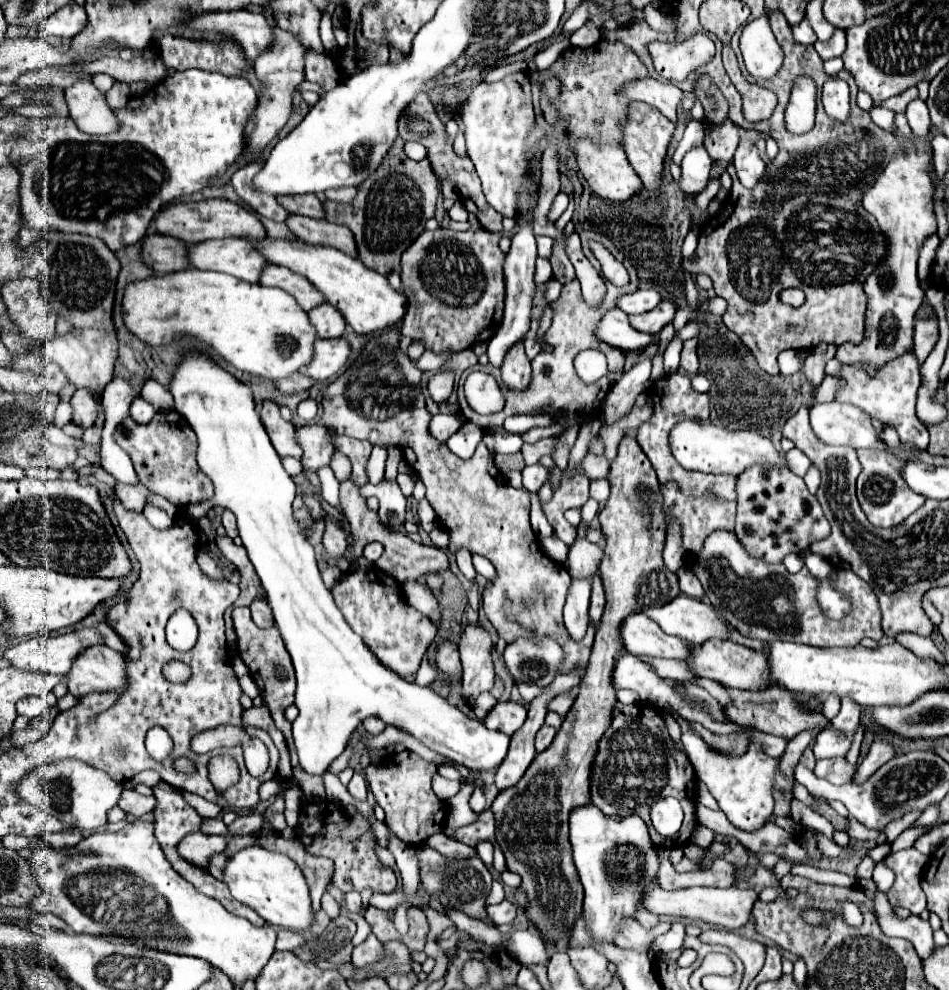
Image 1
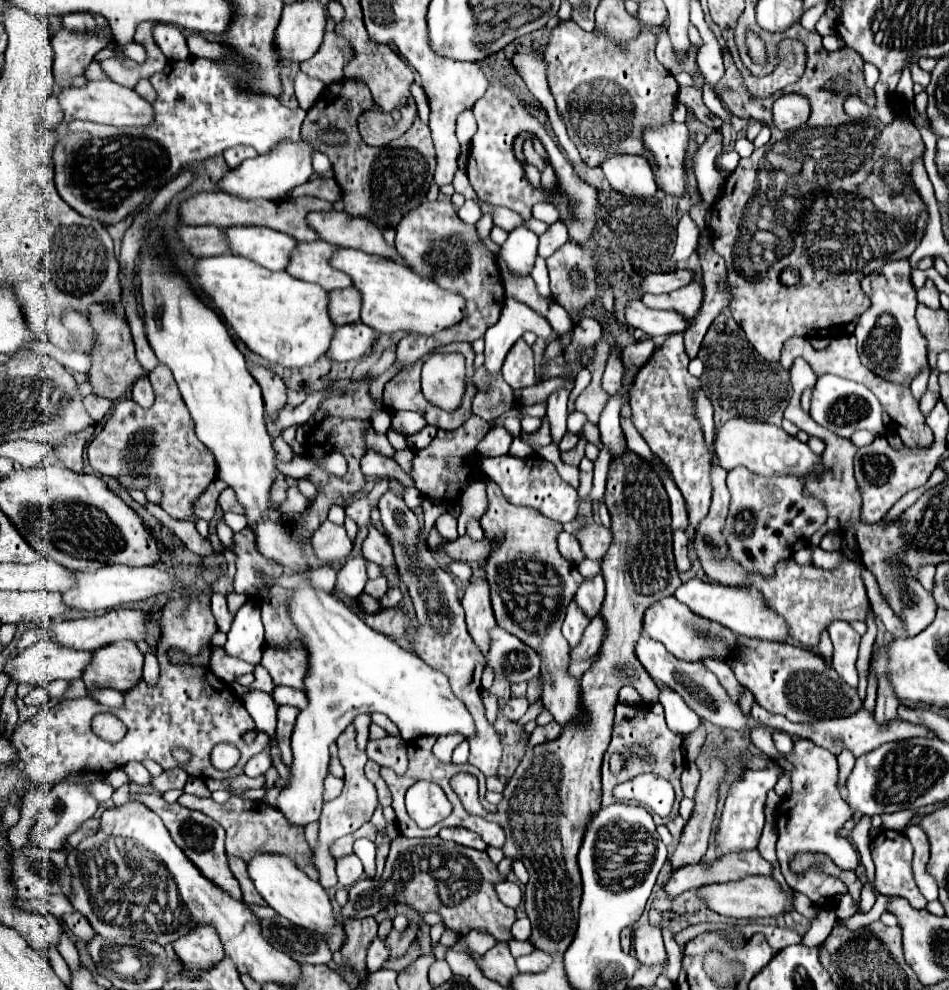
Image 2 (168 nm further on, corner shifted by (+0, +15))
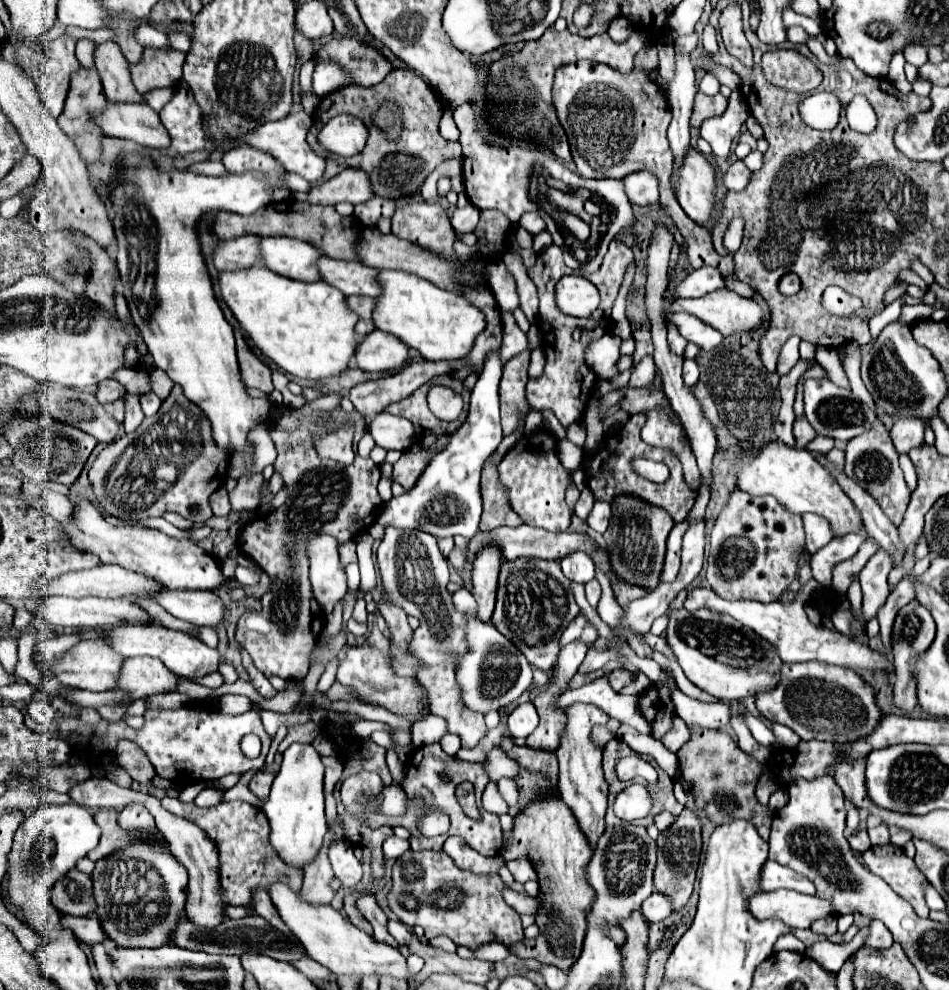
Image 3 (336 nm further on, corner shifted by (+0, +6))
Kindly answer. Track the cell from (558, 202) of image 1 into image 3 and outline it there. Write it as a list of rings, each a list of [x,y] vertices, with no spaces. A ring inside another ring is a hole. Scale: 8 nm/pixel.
[[[524,213],[522,215],[522,219],[518,221],[518,225],[520,227],[524,227],[526,231],[530,231],[530,233],[542,233],[546,227],[544,227],[544,221],[542,221],[542,217],[538,215],[538,213]]]

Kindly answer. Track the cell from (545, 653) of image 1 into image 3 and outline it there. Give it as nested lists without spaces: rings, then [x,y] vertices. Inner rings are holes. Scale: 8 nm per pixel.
[[[462,587],[452,595],[454,607],[464,613],[466,617],[466,643],[468,653],[458,661],[458,685],[462,689],[462,703],[474,711],[488,713],[498,711],[518,699],[532,683],[532,669],[528,659],[508,641],[492,623],[480,621],[476,615],[476,601],[474,597]]]

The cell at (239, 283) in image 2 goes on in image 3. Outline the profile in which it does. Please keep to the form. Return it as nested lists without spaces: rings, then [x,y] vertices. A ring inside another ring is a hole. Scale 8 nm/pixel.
[[[254,265],[242,271],[222,271],[220,291],[242,329],[278,369],[314,381],[340,375],[348,369],[358,347],[354,331],[358,315],[348,309],[346,295],[340,289],[324,281],[290,281],[264,265]]]

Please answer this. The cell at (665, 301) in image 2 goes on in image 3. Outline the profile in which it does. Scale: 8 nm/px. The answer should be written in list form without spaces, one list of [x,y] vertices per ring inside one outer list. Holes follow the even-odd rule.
[[[718,289],[718,291],[712,291],[698,299],[678,299],[670,305],[670,311],[686,311],[686,313],[698,317],[700,321],[704,321],[706,325],[714,327],[716,331],[720,331],[722,335],[750,333],[750,331],[760,329],[764,323],[764,313],[762,313],[760,305],[754,299],[742,297],[730,289]]]

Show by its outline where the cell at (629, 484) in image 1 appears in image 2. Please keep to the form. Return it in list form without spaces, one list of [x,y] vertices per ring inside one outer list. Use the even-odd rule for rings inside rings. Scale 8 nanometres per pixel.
[[[628,448],[610,464],[604,504],[612,518],[612,544],[602,558],[606,598],[600,616],[606,620],[606,638],[598,650],[598,660],[580,678],[582,708],[586,708],[588,722],[562,728],[558,740],[528,746],[514,776],[504,786],[496,814],[492,814],[492,820],[502,824],[506,832],[504,856],[522,860],[530,874],[524,894],[526,914],[532,922],[530,942],[550,954],[566,952],[578,924],[582,882],[576,854],[586,822],[601,807],[602,756],[610,742],[618,692],[622,686],[634,686],[646,704],[656,704],[660,696],[658,684],[634,654],[634,644],[642,632],[642,614],[656,602],[660,590],[672,596],[682,584],[672,554],[668,494],[652,466]]]

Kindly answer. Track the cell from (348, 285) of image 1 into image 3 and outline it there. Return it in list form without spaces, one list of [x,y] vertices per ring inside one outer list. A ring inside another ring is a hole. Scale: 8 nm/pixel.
[[[380,271],[378,281],[384,293],[376,299],[374,323],[380,331],[396,335],[406,345],[420,351],[428,361],[468,357],[478,333],[486,327],[484,313],[470,305],[466,297],[444,291],[434,283],[404,271]]]

